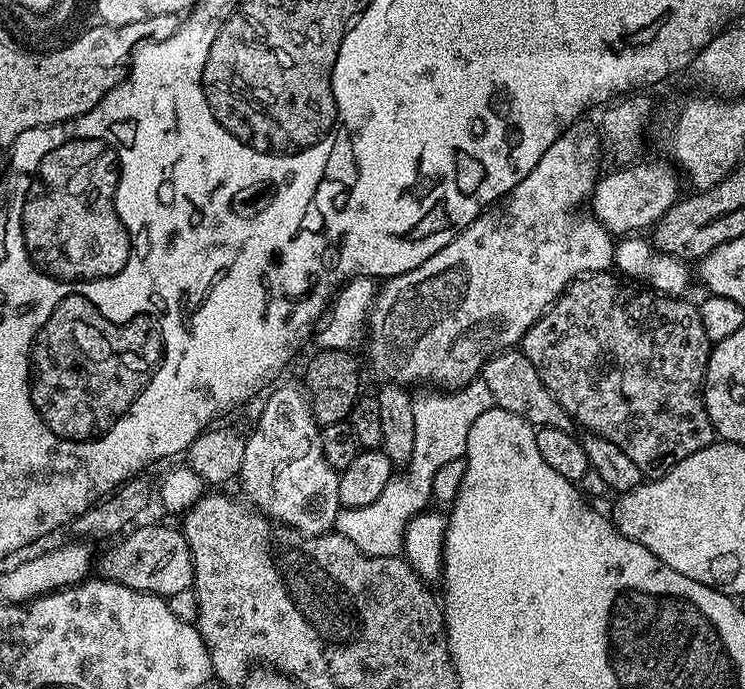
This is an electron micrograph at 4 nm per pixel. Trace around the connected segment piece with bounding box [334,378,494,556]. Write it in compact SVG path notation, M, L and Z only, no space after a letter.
M482 378L472 380L462 388L425 392L428 392L425 396L417 395L412 402L414 406L414 454L410 454L407 464L393 475L390 482L386 482L386 490L382 490L382 494L378 494L378 498L374 498L370 506L341 508L340 513L336 515L334 531L342 534L342 538L350 538L350 542L354 542L354 546L358 546L358 550L362 550L368 556L399 556L403 553L406 526L412 521L413 516L417 516L429 507L428 499L432 496L436 475L447 464L465 459L464 451L466 442L470 438L470 426L474 426L475 420L494 406L490 390Z

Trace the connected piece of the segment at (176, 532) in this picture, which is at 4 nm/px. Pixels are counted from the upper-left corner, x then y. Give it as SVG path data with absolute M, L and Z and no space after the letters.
M142 524L121 535L101 560L99 557L99 575L139 592L165 598L189 591L194 578L194 562L183 531L168 524Z

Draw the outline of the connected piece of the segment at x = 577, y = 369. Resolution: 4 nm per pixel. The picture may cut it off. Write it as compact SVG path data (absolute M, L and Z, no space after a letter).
M611 271L594 272L573 280L568 289L544 311L542 318L538 318L538 322L534 322L530 330L526 330L522 350L526 358L534 362L534 370L538 370L538 378L542 378L546 390L554 394L554 398L567 410L568 415L579 427L581 424L582 427L588 428L584 430L591 435L614 442L614 446L619 446L634 461L634 466L638 466L638 470L644 472L645 477L655 478L669 472L674 465L682 462L682 458L690 458L690 454L698 454L698 450L708 448L714 442L712 423L704 405L704 375L708 365L710 342L706 338L706 330L702 330L699 307L695 303L691 304L688 298L661 296L647 287L625 282L619 275L616 275L617 277L612 275Z

